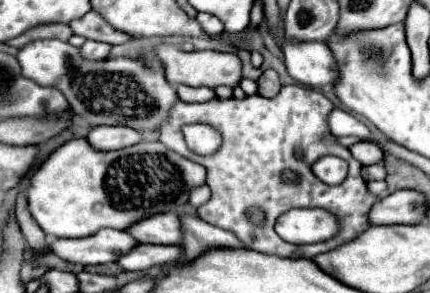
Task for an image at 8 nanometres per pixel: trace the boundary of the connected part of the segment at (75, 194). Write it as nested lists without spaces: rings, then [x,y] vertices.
[[[72,139],[56,149],[32,175],[28,209],[42,231],[54,237],[88,237],[102,227],[126,231],[134,221],[158,213],[178,211],[188,203],[188,193],[200,187],[206,169],[162,145],[140,141],[118,151],[98,151],[86,139]]]

